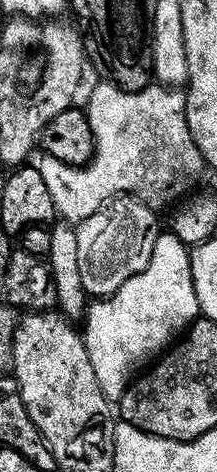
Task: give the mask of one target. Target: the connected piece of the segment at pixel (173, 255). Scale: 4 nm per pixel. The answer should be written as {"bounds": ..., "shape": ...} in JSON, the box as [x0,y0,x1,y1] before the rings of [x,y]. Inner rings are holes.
{"bounds":[83,231,198,402],"shape":[[[162,231],[155,238],[151,262],[147,262],[145,269],[127,278],[110,296],[94,299],[88,305],[83,317],[83,337],[99,389],[109,402],[120,401],[134,377],[150,361],[160,357],[178,333],[198,319],[191,262],[182,258],[186,248],[182,240],[175,239],[172,231]],[[132,352],[137,356],[129,356]]]}

